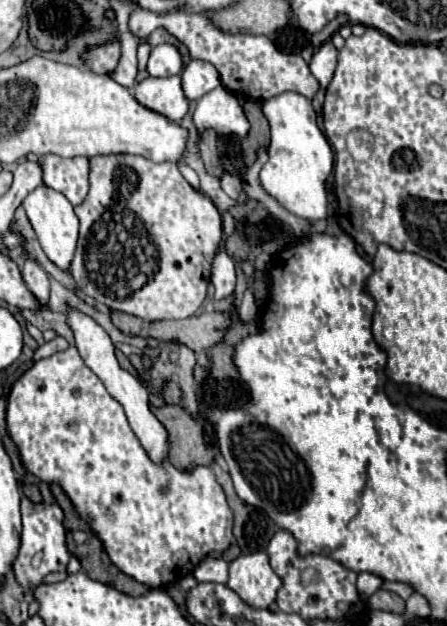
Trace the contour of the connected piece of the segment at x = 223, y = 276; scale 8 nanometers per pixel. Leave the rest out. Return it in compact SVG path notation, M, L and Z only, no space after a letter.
M217 253L213 261L211 281L215 285L215 299L223 299L235 291L235 265L227 253Z

